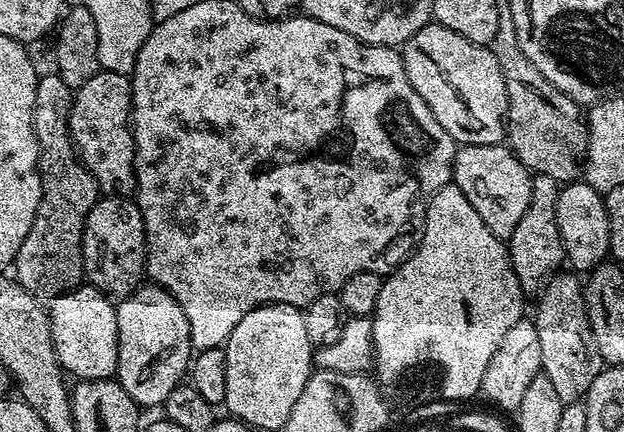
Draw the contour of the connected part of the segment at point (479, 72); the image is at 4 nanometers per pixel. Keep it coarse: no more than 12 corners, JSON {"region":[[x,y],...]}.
{"region":[[429,21],[399,50],[411,88],[461,146],[506,137],[489,46]]}

